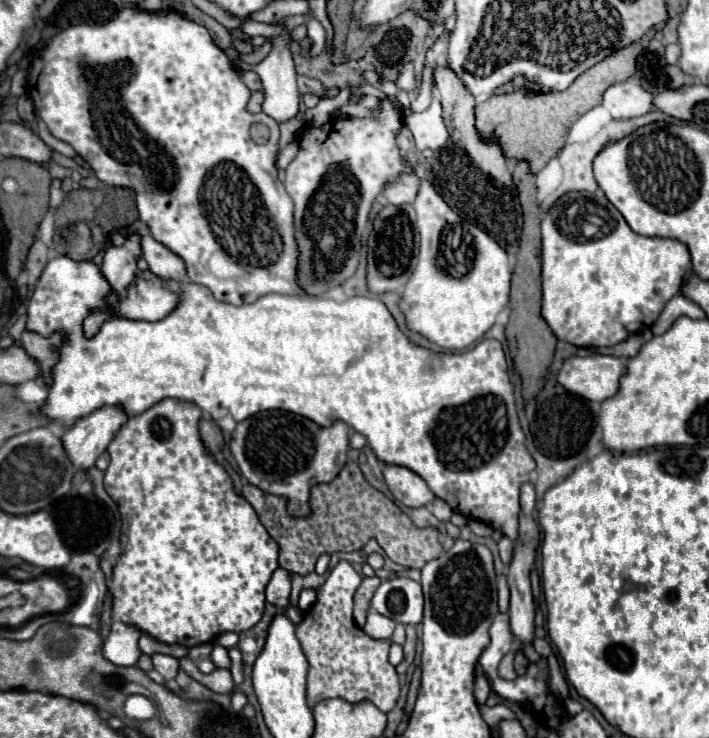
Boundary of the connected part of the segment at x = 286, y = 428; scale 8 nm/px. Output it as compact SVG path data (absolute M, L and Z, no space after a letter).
M283 410L259 412L239 422L231 438L231 452L235 452L241 474L267 494L289 498L297 508L307 504L309 486L331 482L339 474L347 458L347 448L349 426L343 422L321 428L303 416Z

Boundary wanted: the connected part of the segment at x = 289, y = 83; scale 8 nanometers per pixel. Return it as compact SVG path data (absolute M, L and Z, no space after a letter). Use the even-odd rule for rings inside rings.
M273 22L273 24L243 24L243 32L249 36L267 36L271 42L271 50L269 54L251 69L243 70L248 67L245 62L231 61L234 69L242 71L253 71L259 74L261 82L263 82L263 90L265 90L265 102L263 102L263 112L269 114L271 118L275 118L277 122L289 120L297 114L299 110L299 90L297 90L297 82L295 82L295 68L293 68L293 58L291 58L291 36L289 36L289 28L283 22Z

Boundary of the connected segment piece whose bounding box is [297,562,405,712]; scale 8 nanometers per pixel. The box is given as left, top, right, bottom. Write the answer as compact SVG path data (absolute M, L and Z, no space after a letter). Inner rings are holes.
M339 562L327 576L325 584L317 588L315 604L303 612L303 620L297 624L297 638L303 646L303 652L309 660L309 674L307 674L307 702L309 708L315 708L319 702L329 698L343 698L351 704L359 702L373 702L381 712L391 712L399 698L399 676L389 662L389 648L393 642L405 642L405 628L397 624L395 632L387 640L375 640L367 636L353 620L353 596L361 584L361 576L353 570L349 562Z

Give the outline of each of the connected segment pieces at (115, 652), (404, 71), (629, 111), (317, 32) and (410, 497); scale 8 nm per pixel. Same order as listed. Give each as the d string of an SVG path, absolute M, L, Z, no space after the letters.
M115 620L103 644L103 656L117 666L135 666L141 656L141 650L137 648L139 636L141 630Z
M401 62L401 70L399 70L399 76L397 76L397 80L395 80L395 86L397 86L399 90L409 92L409 94L417 88L413 62Z
M637 78L613 84L603 94L603 106L617 120L625 120L625 118L633 118L633 116L643 116L643 114L655 110L653 94L647 92L639 84Z
M309 20L307 22L307 30L309 30L309 38L313 42L313 48L309 50L309 56L321 56L325 52L325 28L321 26L319 20Z
M385 466L383 468L385 482L395 496L397 502L409 508L421 508L435 500L435 494L425 484L425 480L411 470L405 470L401 466Z

